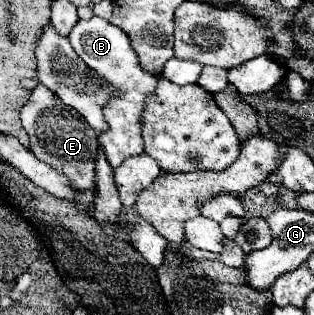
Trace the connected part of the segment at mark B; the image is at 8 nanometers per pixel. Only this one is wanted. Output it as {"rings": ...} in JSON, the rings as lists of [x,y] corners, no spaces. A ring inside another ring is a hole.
{"rings":[[[92,17],[88,21],[78,21],[68,39],[70,39],[74,51],[78,53],[78,57],[88,67],[92,67],[96,73],[100,73],[118,91],[118,97],[112,97],[104,109],[104,117],[106,117],[110,129],[100,133],[100,137],[98,137],[108,163],[116,169],[124,159],[128,159],[132,155],[140,155],[144,151],[142,109],[144,109],[146,97],[154,95],[158,79],[154,75],[142,71],[142,67],[138,63],[138,55],[130,47],[126,33],[122,29],[114,27],[106,19]]]}

